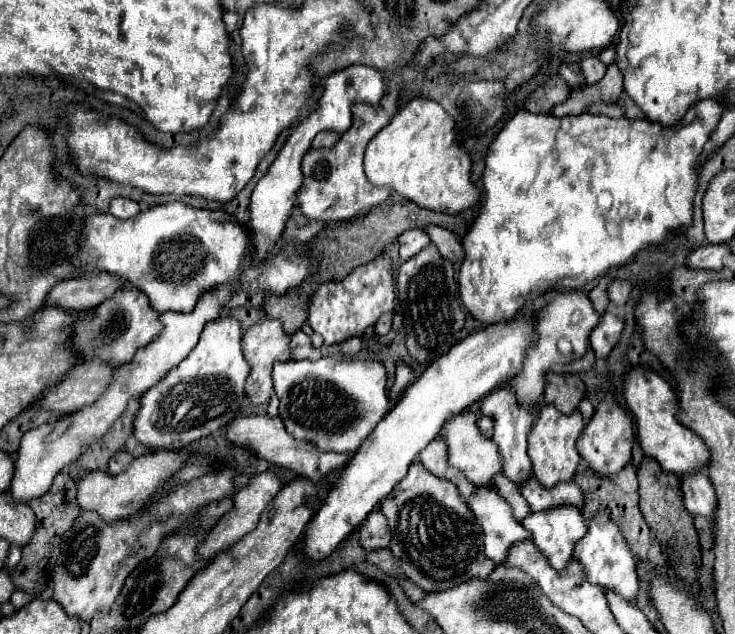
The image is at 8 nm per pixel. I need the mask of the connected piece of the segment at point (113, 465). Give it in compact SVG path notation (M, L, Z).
M116 452L112 458L110 458L110 464L108 464L108 472L110 474L118 474L118 472L124 472L128 468L128 464L132 462L132 454L130 452Z

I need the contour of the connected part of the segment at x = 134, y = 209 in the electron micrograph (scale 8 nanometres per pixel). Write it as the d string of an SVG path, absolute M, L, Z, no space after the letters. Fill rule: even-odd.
M116 198L116 200L112 200L112 204L110 204L110 214L114 214L116 218L122 218L122 220L126 220L126 218L132 218L132 216L136 216L140 212L140 206L138 206L138 202L134 202L134 200L130 200L130 198Z

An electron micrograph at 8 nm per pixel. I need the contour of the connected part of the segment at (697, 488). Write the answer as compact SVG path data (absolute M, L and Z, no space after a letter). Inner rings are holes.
M702 472L698 476L682 476L682 494L684 504L688 502L688 512L698 516L712 516L716 492L710 484L710 478Z

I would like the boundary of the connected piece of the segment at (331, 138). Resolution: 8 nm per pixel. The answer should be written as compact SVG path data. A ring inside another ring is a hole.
M320 132L320 134L314 138L312 146L314 146L314 148L330 148L330 146L336 144L338 138L340 138L340 136L334 134L334 132Z

